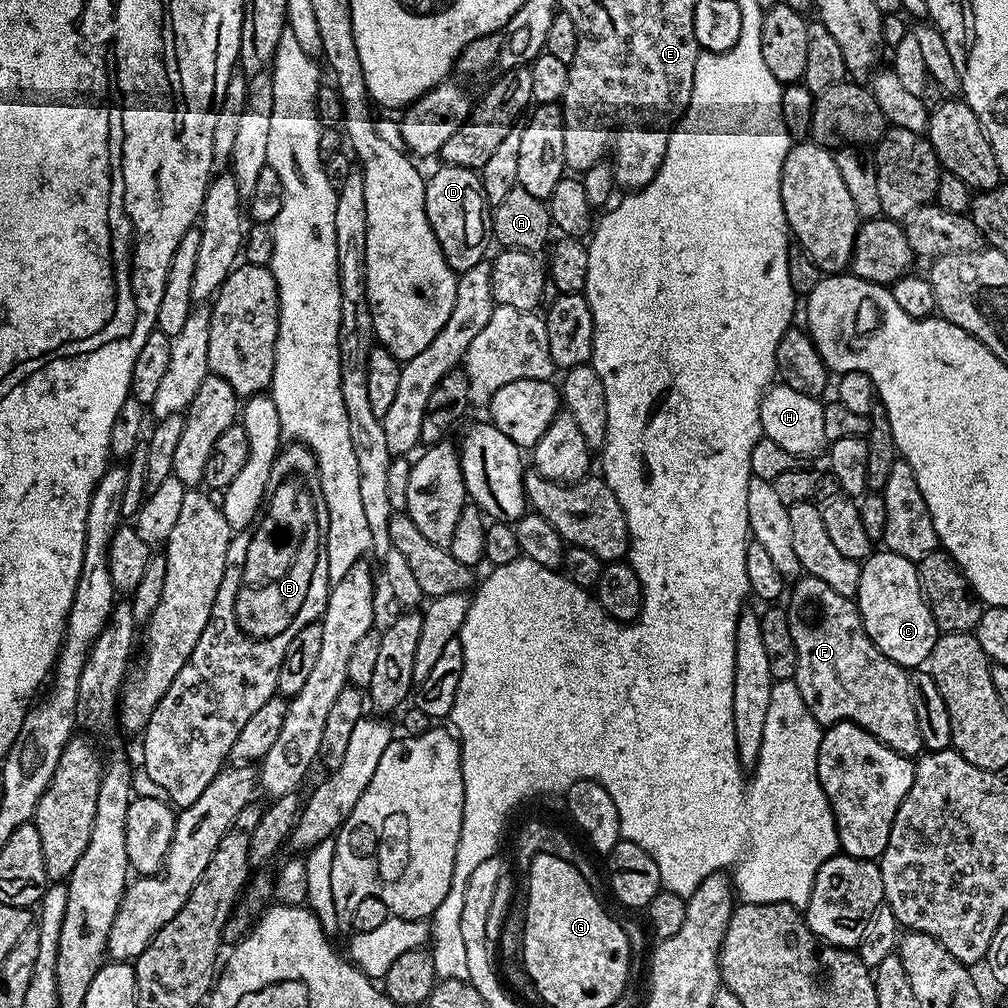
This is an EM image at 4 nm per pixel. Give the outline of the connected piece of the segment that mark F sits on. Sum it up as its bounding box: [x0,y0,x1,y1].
[786,574,924,758]

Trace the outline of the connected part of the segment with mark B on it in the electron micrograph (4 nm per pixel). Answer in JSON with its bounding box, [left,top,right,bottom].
[142,443,330,809]

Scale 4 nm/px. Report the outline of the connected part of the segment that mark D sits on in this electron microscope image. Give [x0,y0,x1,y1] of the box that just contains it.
[424,166,490,274]

